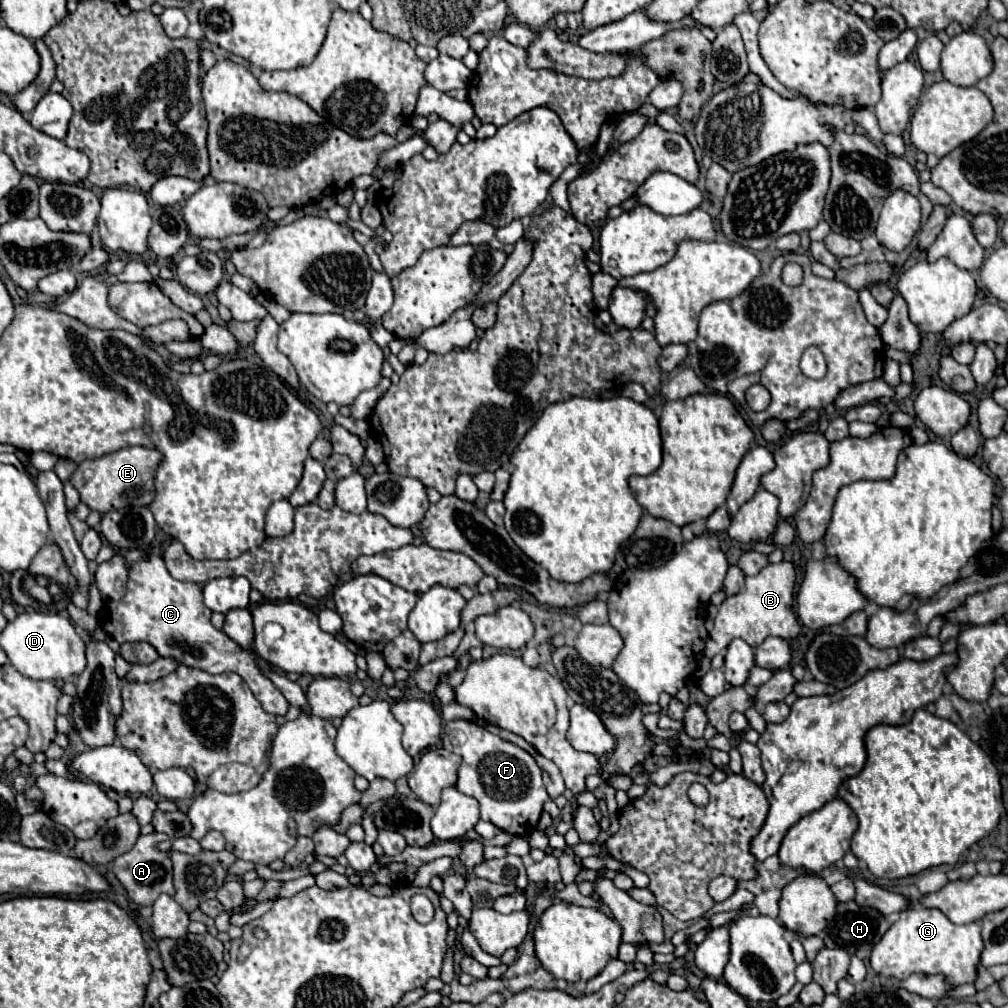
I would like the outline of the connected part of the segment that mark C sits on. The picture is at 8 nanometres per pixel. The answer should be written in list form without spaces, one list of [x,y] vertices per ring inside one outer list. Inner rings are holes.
[[[142,549],[126,551],[128,585],[120,601],[106,601],[98,613],[98,625],[118,643],[148,641],[156,647],[160,657],[172,655],[178,663],[206,669],[208,673],[238,673],[262,707],[272,715],[286,715],[290,703],[256,667],[256,655],[240,651],[240,647],[210,623],[212,611],[202,603],[202,589],[198,583],[182,583],[170,577],[160,555]]]

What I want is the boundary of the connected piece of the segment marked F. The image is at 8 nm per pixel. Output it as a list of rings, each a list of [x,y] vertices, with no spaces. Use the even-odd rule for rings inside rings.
[[[464,719],[448,721],[444,725],[442,745],[444,749],[462,757],[456,787],[462,793],[478,799],[484,821],[492,821],[496,827],[512,835],[530,835],[536,831],[542,805],[550,797],[542,785],[540,769],[530,753],[500,739],[498,735],[492,735],[482,725]]]

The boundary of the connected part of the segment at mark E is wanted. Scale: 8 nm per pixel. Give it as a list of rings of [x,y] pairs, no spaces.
[[[126,447],[108,455],[102,455],[100,459],[88,459],[78,465],[74,471],[72,485],[80,493],[80,501],[84,501],[90,509],[96,509],[100,513],[136,505],[146,507],[154,501],[156,487],[154,487],[154,473],[162,461],[162,453],[158,449],[150,447]]]

